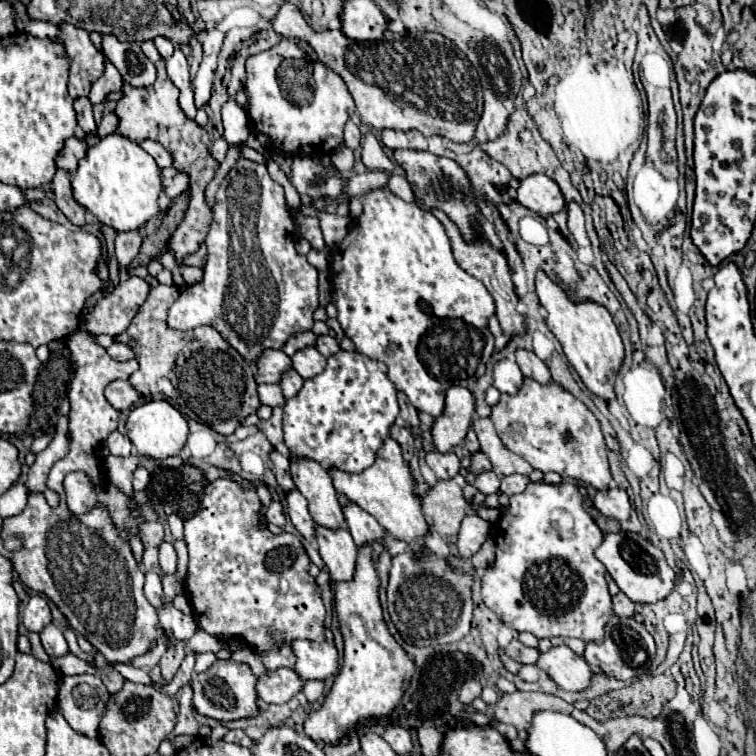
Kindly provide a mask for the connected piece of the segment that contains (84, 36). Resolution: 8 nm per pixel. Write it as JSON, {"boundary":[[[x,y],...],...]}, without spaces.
{"boundary":[[[60,24],[58,28],[60,34],[56,36],[56,40],[64,46],[64,52],[70,58],[68,92],[72,98],[88,96],[90,90],[86,90],[86,76],[90,78],[90,82],[100,78],[100,74],[104,72],[104,54],[92,46],[86,30],[72,24]]]}

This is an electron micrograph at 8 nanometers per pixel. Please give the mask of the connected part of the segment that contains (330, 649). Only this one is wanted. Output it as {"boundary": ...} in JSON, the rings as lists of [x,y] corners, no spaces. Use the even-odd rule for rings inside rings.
{"boundary":[[[294,640],[292,652],[296,656],[294,670],[302,680],[324,680],[338,670],[338,652],[336,646],[328,642],[310,642],[310,640]]]}

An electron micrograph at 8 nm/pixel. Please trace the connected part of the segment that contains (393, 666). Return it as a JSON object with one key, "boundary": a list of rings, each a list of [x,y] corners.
{"boundary":[[[364,544],[364,548],[358,548],[354,578],[334,584],[334,602],[344,638],[344,658],[330,694],[304,722],[304,734],[312,740],[324,740],[330,744],[340,740],[358,720],[390,714],[402,698],[406,680],[410,680],[416,672],[414,662],[394,640],[382,618],[378,590],[380,578],[376,572],[376,560],[372,558],[372,546]]]}

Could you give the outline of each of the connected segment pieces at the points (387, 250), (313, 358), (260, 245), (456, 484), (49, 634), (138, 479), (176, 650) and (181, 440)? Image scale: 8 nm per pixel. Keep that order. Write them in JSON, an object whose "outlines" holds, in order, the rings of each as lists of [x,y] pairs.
{"outlines":[[[[382,188],[382,190],[372,190],[368,192],[364,198],[362,198],[362,204],[364,204],[364,212],[356,218],[354,226],[350,228],[348,236],[338,244],[334,256],[332,256],[332,266],[330,266],[330,280],[332,280],[332,288],[334,288],[334,294],[336,294],[336,308],[338,308],[338,322],[344,330],[344,334],[354,342],[356,350],[368,358],[374,358],[374,360],[382,360],[386,366],[388,366],[388,378],[392,380],[392,384],[404,392],[408,396],[408,400],[412,402],[412,406],[416,410],[422,410],[422,412],[428,412],[430,416],[440,416],[442,410],[444,410],[444,392],[450,388],[450,386],[468,386],[470,380],[484,374],[486,370],[486,362],[490,360],[492,352],[494,352],[494,336],[490,334],[488,330],[488,318],[494,314],[494,300],[490,296],[490,292],[484,288],[484,284],[470,276],[468,272],[464,272],[454,256],[452,256],[452,248],[450,248],[450,240],[444,232],[444,226],[432,216],[432,212],[428,210],[422,210],[418,208],[416,204],[408,204],[404,200],[400,200],[396,194],[392,194],[390,190]]],[[[308,346],[292,356],[292,368],[302,378],[312,378],[326,368],[326,358],[314,346]]],[[[238,158],[216,192],[214,218],[206,236],[208,262],[202,282],[184,288],[168,312],[168,326],[174,330],[192,330],[202,324],[214,326],[248,362],[256,360],[266,348],[282,348],[294,332],[310,330],[314,310],[318,308],[318,270],[300,258],[294,250],[294,220],[284,200],[284,188],[276,184],[264,164]]],[[[454,476],[452,480],[438,480],[436,486],[432,486],[422,496],[422,512],[426,518],[432,520],[434,532],[440,534],[440,538],[448,544],[456,542],[460,520],[464,516],[476,514],[470,502],[462,496],[462,490],[466,486],[464,476]]],[[[48,624],[42,632],[40,632],[40,640],[42,640],[42,646],[46,650],[48,656],[64,656],[68,654],[68,642],[62,634],[62,630],[54,624]]],[[[140,466],[133,474],[133,488],[135,491],[144,490],[150,481],[150,473],[148,470]]],[[[178,642],[174,648],[168,648],[166,652],[164,652],[164,656],[160,658],[160,668],[162,668],[162,678],[166,680],[166,682],[170,682],[172,678],[174,678],[174,674],[176,674],[176,670],[180,668],[180,662],[184,660],[184,656],[186,656],[186,648],[184,648],[184,642]]],[[[150,400],[144,402],[136,408],[130,410],[128,420],[126,420],[126,436],[132,440],[132,444],[136,446],[136,450],[142,456],[148,458],[168,458],[168,456],[176,456],[188,438],[188,422],[184,420],[184,416],[166,400]]]]}

